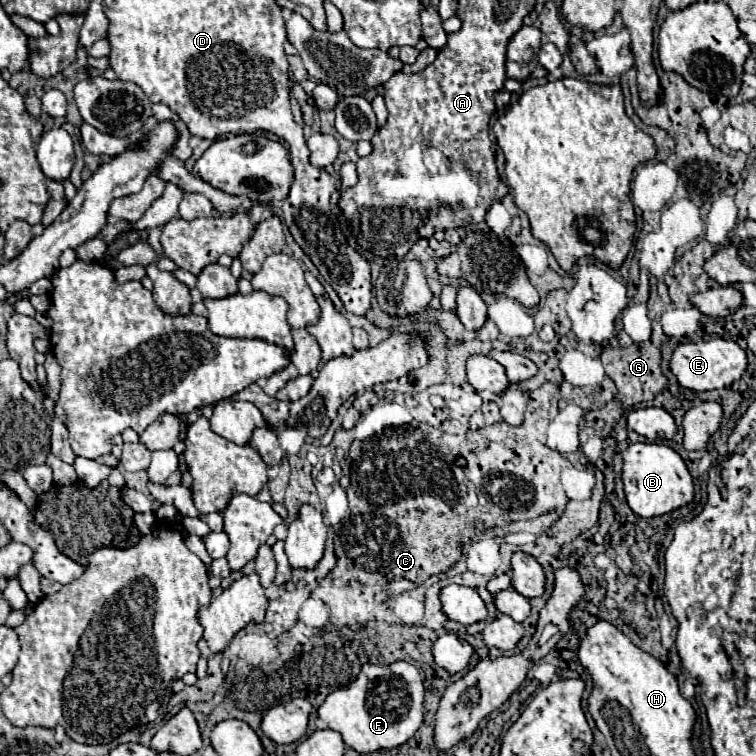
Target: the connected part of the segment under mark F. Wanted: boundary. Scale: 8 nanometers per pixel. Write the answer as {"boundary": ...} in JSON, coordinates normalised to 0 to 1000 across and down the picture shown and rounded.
{"boundary":[[[524,874],[516,880],[481,877],[471,898],[439,914],[421,935],[421,948],[447,967],[460,988],[474,996],[500,991],[521,991],[537,983],[558,959],[561,951],[561,906],[548,877]]]}

